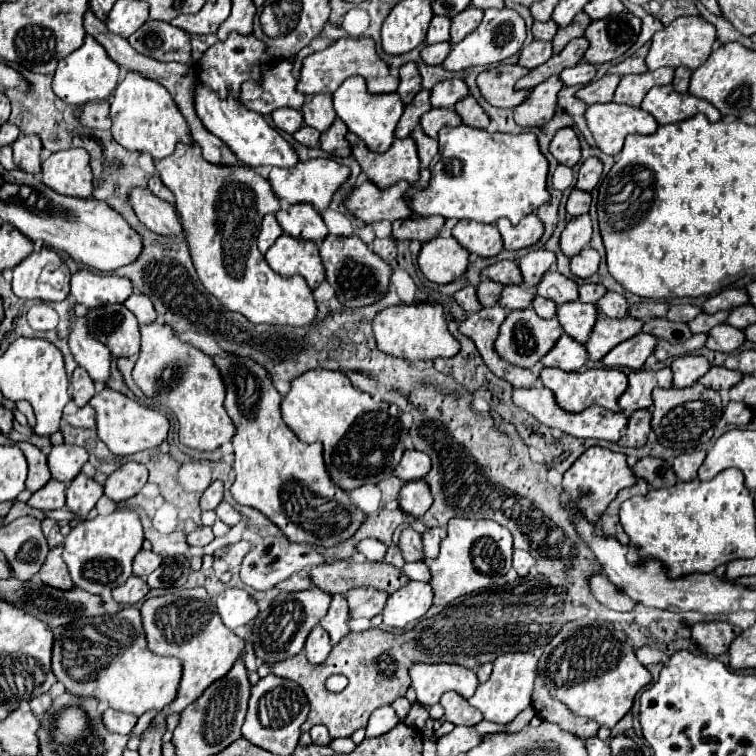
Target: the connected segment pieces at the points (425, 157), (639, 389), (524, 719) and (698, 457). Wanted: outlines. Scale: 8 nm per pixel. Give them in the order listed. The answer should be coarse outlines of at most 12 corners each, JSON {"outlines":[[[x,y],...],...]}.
{"outlines":[[[422,129],[410,137],[418,145],[420,187],[430,179],[428,165],[438,153],[438,141]],[[632,371],[618,399],[624,413],[648,409],[654,387],[672,387],[672,371]],[[530,705],[511,723],[505,725],[507,733],[518,732],[536,715]],[[704,451],[682,453],[672,469],[680,481],[696,479]]]}

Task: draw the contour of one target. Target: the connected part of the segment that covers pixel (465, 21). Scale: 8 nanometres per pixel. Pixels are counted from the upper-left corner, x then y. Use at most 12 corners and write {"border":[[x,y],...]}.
{"border":[[470,5],[452,19],[450,43],[480,25],[484,11]]}

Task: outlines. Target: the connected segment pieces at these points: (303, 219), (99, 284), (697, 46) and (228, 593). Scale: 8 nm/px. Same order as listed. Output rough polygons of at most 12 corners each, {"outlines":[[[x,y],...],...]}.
{"outlines":[[[308,203],[280,209],[284,233],[320,243],[328,235],[320,213]],[[80,269],[70,295],[86,309],[124,303],[132,283]],[[678,17],[652,37],[646,67],[694,71],[712,53],[716,29]],[[226,589],[216,607],[228,629],[248,625],[258,615],[244,589]]]}

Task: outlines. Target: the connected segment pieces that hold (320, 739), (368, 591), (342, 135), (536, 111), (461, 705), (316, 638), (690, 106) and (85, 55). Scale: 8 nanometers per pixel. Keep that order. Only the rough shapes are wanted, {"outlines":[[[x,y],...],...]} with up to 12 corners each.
{"outlines":[[[315,725],[309,731],[313,743],[328,745],[328,729]],[[354,587],[346,593],[350,617],[382,613],[386,591]],[[336,119],[322,135],[320,149],[350,157],[346,125]],[[560,77],[536,85],[514,109],[520,127],[542,127],[554,117]],[[458,693],[440,699],[444,719],[454,725],[472,727],[482,721],[468,701]],[[320,625],[304,645],[312,665],[324,663],[330,649],[328,633]],[[672,85],[650,89],[640,107],[658,125],[680,123],[696,113],[722,119],[712,103]],[[94,37],[58,63],[52,89],[70,105],[108,99],[120,67]]]}

